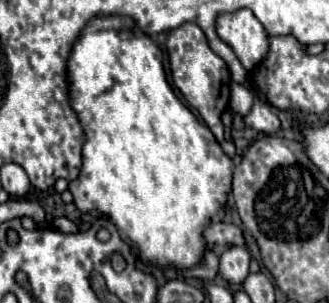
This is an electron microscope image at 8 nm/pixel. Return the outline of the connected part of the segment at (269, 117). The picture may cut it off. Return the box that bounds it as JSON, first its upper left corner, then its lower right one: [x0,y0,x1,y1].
[245,97,281,133]

